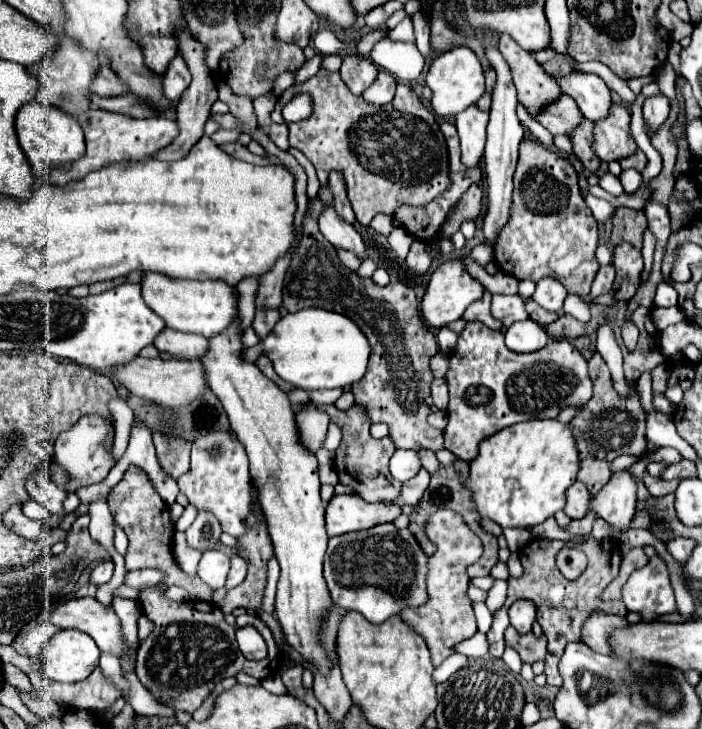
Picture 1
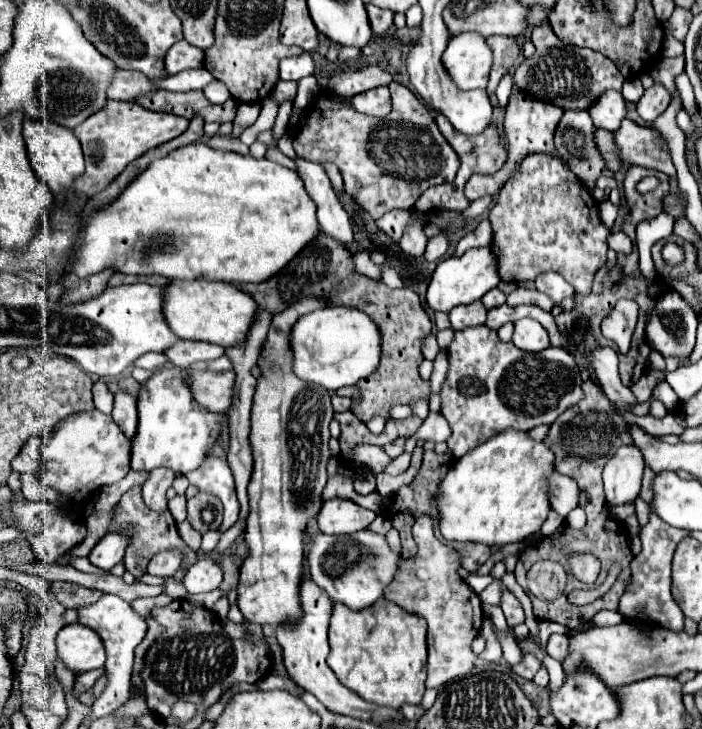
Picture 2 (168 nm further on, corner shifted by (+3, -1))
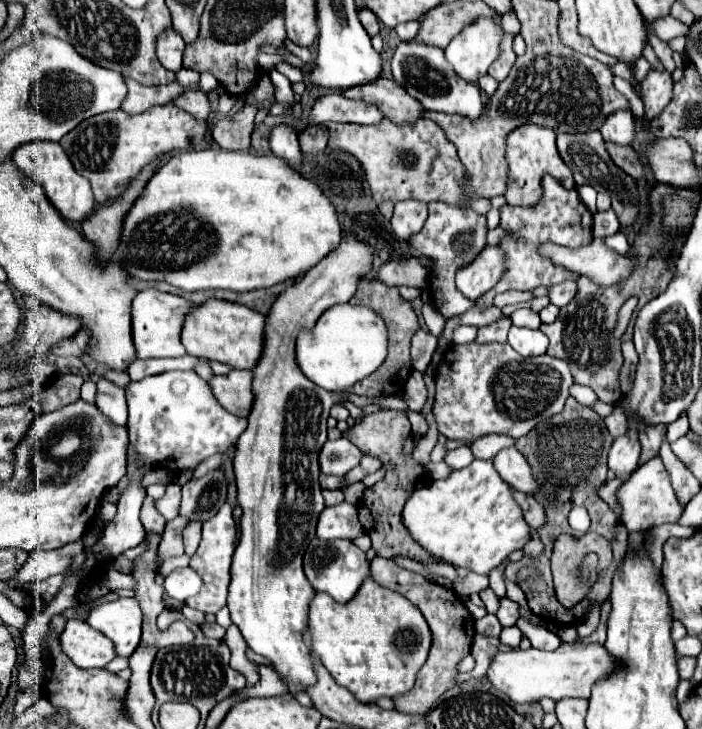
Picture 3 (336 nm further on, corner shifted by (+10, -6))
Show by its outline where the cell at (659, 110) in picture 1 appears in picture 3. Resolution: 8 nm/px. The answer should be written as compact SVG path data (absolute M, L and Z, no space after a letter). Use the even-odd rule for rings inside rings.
M651 69L647 77L641 81L641 99L645 105L645 117L655 119L663 107L671 101L673 95L673 79L671 75L661 69Z

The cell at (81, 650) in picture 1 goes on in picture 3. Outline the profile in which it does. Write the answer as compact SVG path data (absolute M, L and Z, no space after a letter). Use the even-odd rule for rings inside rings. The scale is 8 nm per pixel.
M69 619L59 641L65 655L81 669L101 669L115 657L113 643L85 621Z

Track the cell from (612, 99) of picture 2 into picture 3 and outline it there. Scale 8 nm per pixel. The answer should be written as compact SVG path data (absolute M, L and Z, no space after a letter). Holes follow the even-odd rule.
M615 111L605 119L601 125L601 135L605 141L619 143L619 145L631 145L633 141L633 113L631 111Z

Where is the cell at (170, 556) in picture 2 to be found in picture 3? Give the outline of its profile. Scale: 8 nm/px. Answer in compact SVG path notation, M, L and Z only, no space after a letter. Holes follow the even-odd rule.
M177 517L177 519L167 523L167 527L163 531L163 537L161 537L161 543L159 543L159 551L157 551L161 561L165 561L169 557L179 557L179 555L185 553L183 551L183 541L181 541L181 531L187 523L189 521L185 517Z

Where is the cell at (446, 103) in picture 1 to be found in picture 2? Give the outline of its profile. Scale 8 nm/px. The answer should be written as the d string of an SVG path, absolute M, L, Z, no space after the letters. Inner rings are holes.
M462 32L452 36L442 62L460 90L486 88L492 68L492 50L482 34Z

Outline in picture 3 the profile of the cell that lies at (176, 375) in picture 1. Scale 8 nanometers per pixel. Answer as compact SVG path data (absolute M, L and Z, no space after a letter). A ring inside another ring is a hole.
M231 371L229 375L213 375L207 383L217 403L237 417L247 417L253 403L251 393L251 371Z

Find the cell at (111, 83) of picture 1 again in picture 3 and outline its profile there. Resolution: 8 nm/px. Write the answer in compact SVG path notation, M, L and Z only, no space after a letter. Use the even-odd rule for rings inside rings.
M125 79L127 83L127 97L121 103L121 109L129 115L137 115L147 111L153 105L167 105L169 101L173 101L177 95L181 95L185 89L179 83L169 83L169 85L161 85L161 87L145 87L139 85L133 79Z

